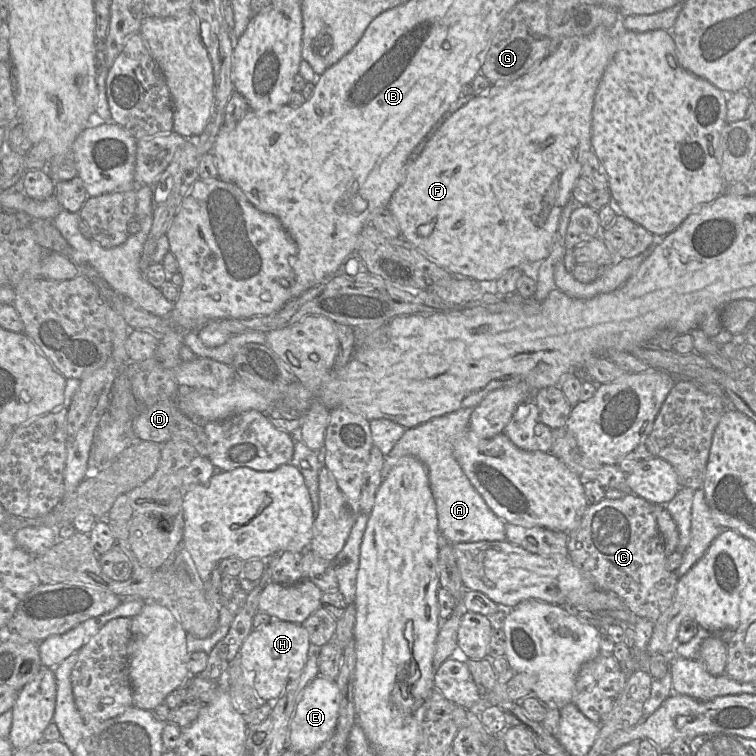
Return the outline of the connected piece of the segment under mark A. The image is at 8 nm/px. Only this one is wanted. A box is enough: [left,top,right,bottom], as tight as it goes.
[381,408,506,544]

